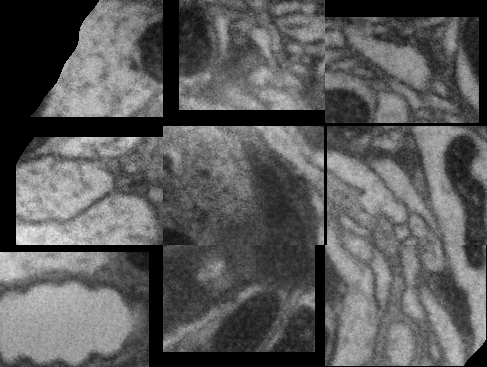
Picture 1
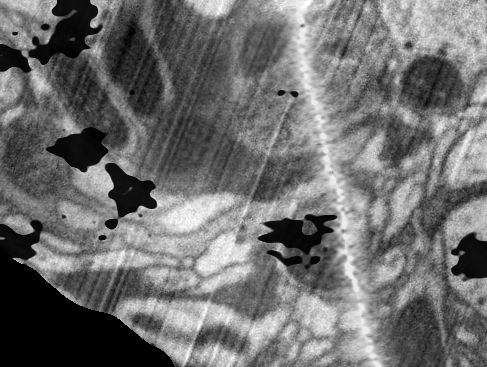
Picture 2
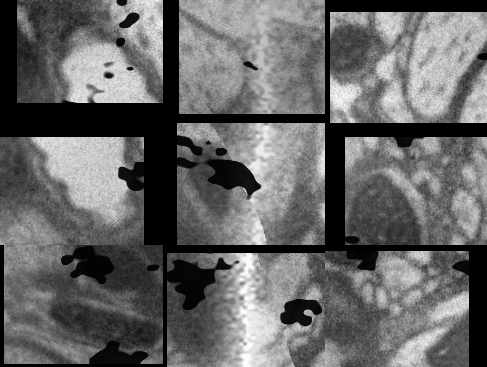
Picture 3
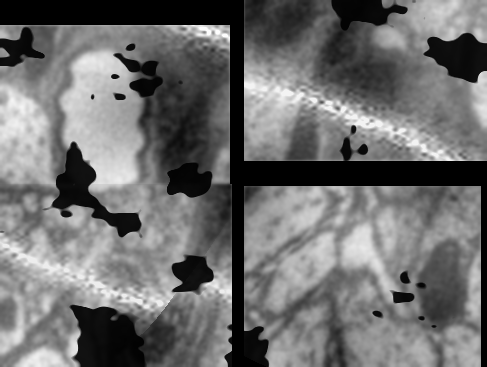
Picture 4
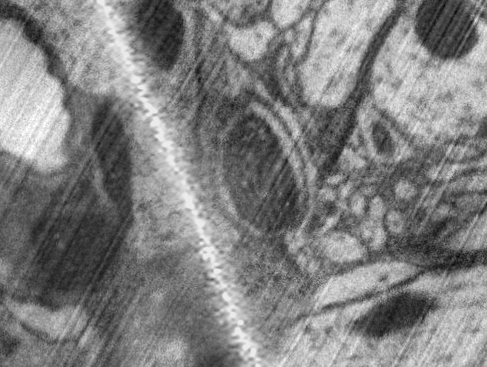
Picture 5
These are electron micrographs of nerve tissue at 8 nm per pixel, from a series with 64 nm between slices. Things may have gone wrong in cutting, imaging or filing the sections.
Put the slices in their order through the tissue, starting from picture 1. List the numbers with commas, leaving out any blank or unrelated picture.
1, 2, 3, 5, 4

